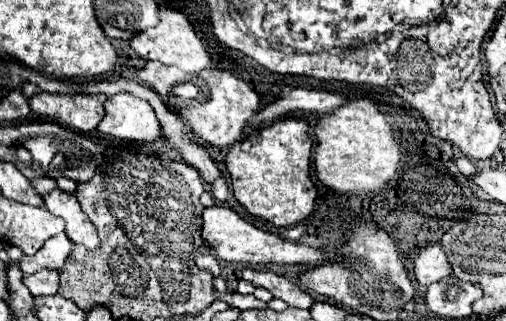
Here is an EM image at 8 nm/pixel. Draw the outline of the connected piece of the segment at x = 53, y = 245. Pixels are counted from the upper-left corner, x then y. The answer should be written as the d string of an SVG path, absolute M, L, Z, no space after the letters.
M61 232L51 240L47 240L45 246L35 256L23 256L19 260L19 266L23 274L33 274L33 272L39 272L41 268L63 270L63 264L67 262L71 248L73 248L71 240L67 240L67 234Z

